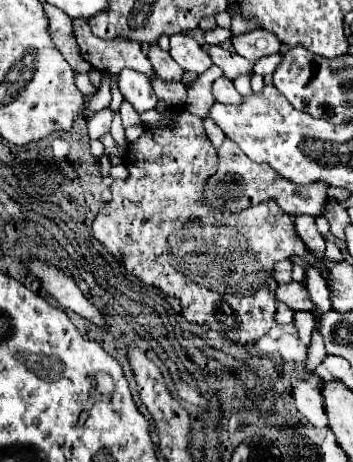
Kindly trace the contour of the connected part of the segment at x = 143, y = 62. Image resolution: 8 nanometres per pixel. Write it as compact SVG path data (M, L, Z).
M74 20L74 34L82 58L90 62L96 70L106 74L118 74L116 70L132 68L148 74L148 78L154 76L154 68L150 66L148 56L136 42L102 42L100 38L94 38L94 34L90 34L90 26L86 20Z

